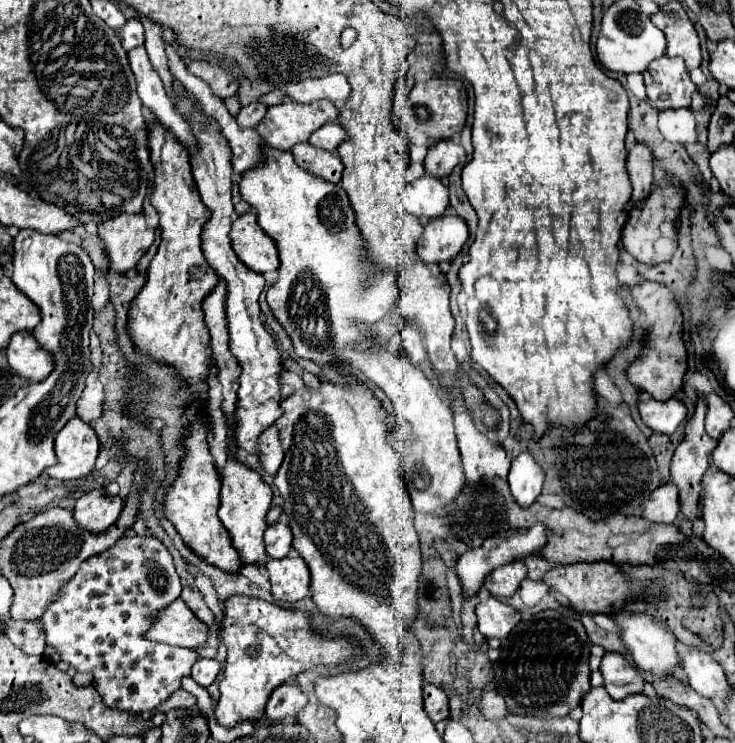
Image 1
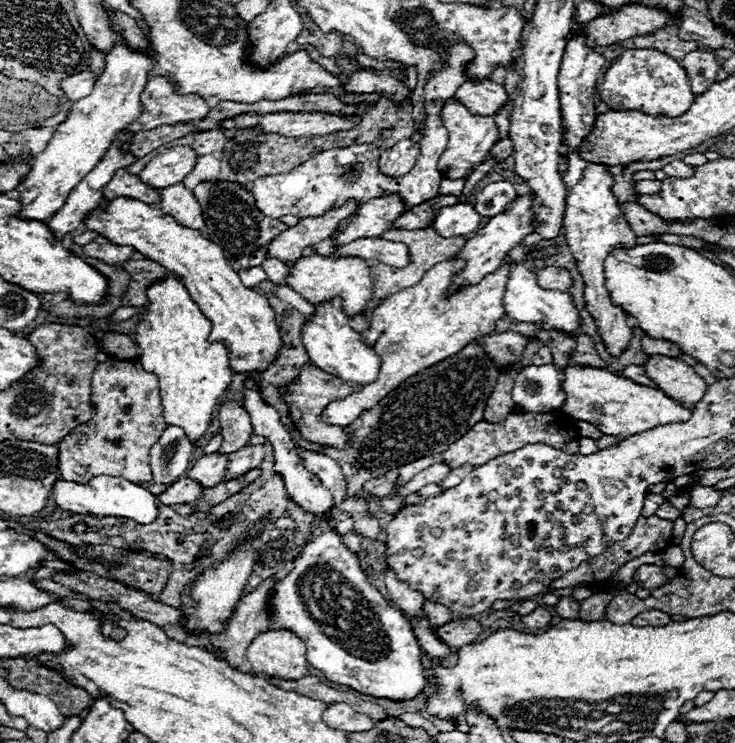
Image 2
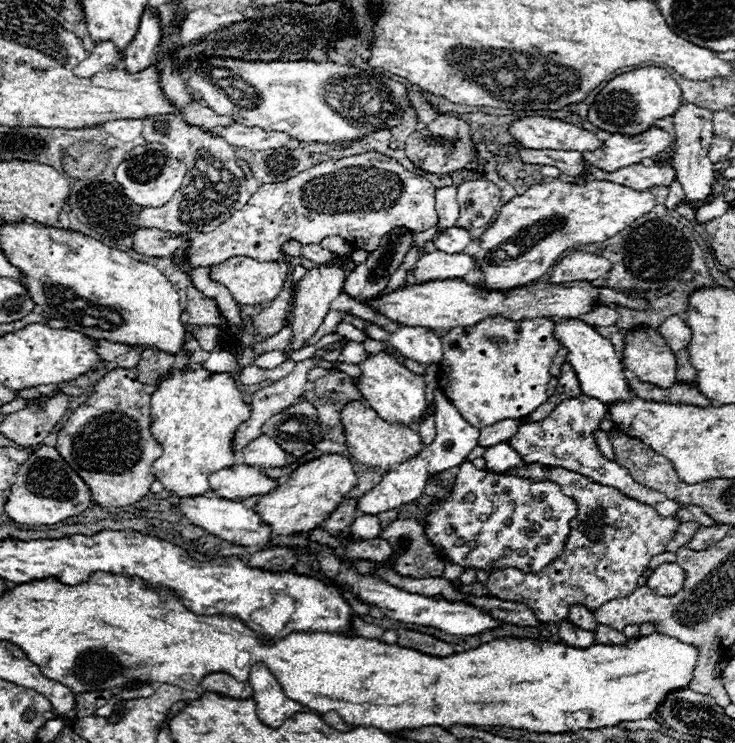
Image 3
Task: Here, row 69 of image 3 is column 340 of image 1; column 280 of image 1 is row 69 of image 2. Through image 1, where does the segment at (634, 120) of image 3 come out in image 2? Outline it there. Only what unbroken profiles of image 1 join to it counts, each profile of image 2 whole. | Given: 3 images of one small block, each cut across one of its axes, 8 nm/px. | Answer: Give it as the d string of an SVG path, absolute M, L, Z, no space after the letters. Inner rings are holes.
M628 50L606 70L600 84L600 100L606 102L614 112L638 110L652 116L664 114L676 118L688 112L694 96L688 84L688 76L676 60L656 50Z

